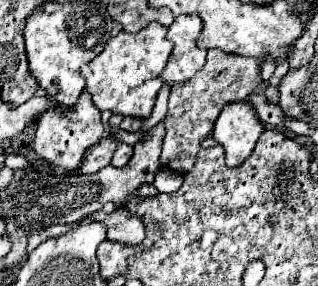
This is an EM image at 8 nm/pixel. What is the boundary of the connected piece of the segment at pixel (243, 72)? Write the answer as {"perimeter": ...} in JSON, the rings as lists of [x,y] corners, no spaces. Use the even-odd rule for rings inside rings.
{"perimeter":[[[218,48],[208,50],[208,60],[204,68],[186,82],[172,84],[168,114],[166,114],[166,136],[162,144],[162,166],[170,168],[178,174],[186,174],[196,164],[196,154],[200,150],[200,142],[212,132],[216,118],[222,108],[230,102],[246,100],[264,80],[260,78],[262,60],[232,56]]]}

